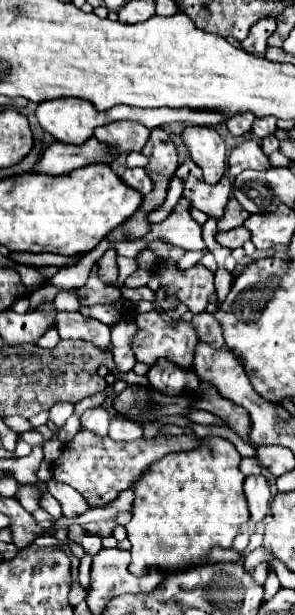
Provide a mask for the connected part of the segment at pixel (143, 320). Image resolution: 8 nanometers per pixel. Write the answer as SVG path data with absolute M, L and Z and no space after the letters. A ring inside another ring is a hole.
M151 309L147 313L131 313L131 319L137 317L137 333L131 341L133 353L137 357L137 361L153 365L159 357L165 357L169 361L173 361L179 367L191 369L193 367L193 353L195 353L195 345L197 345L197 333L193 331L193 325L189 321L169 321L165 317L161 317L159 311Z

